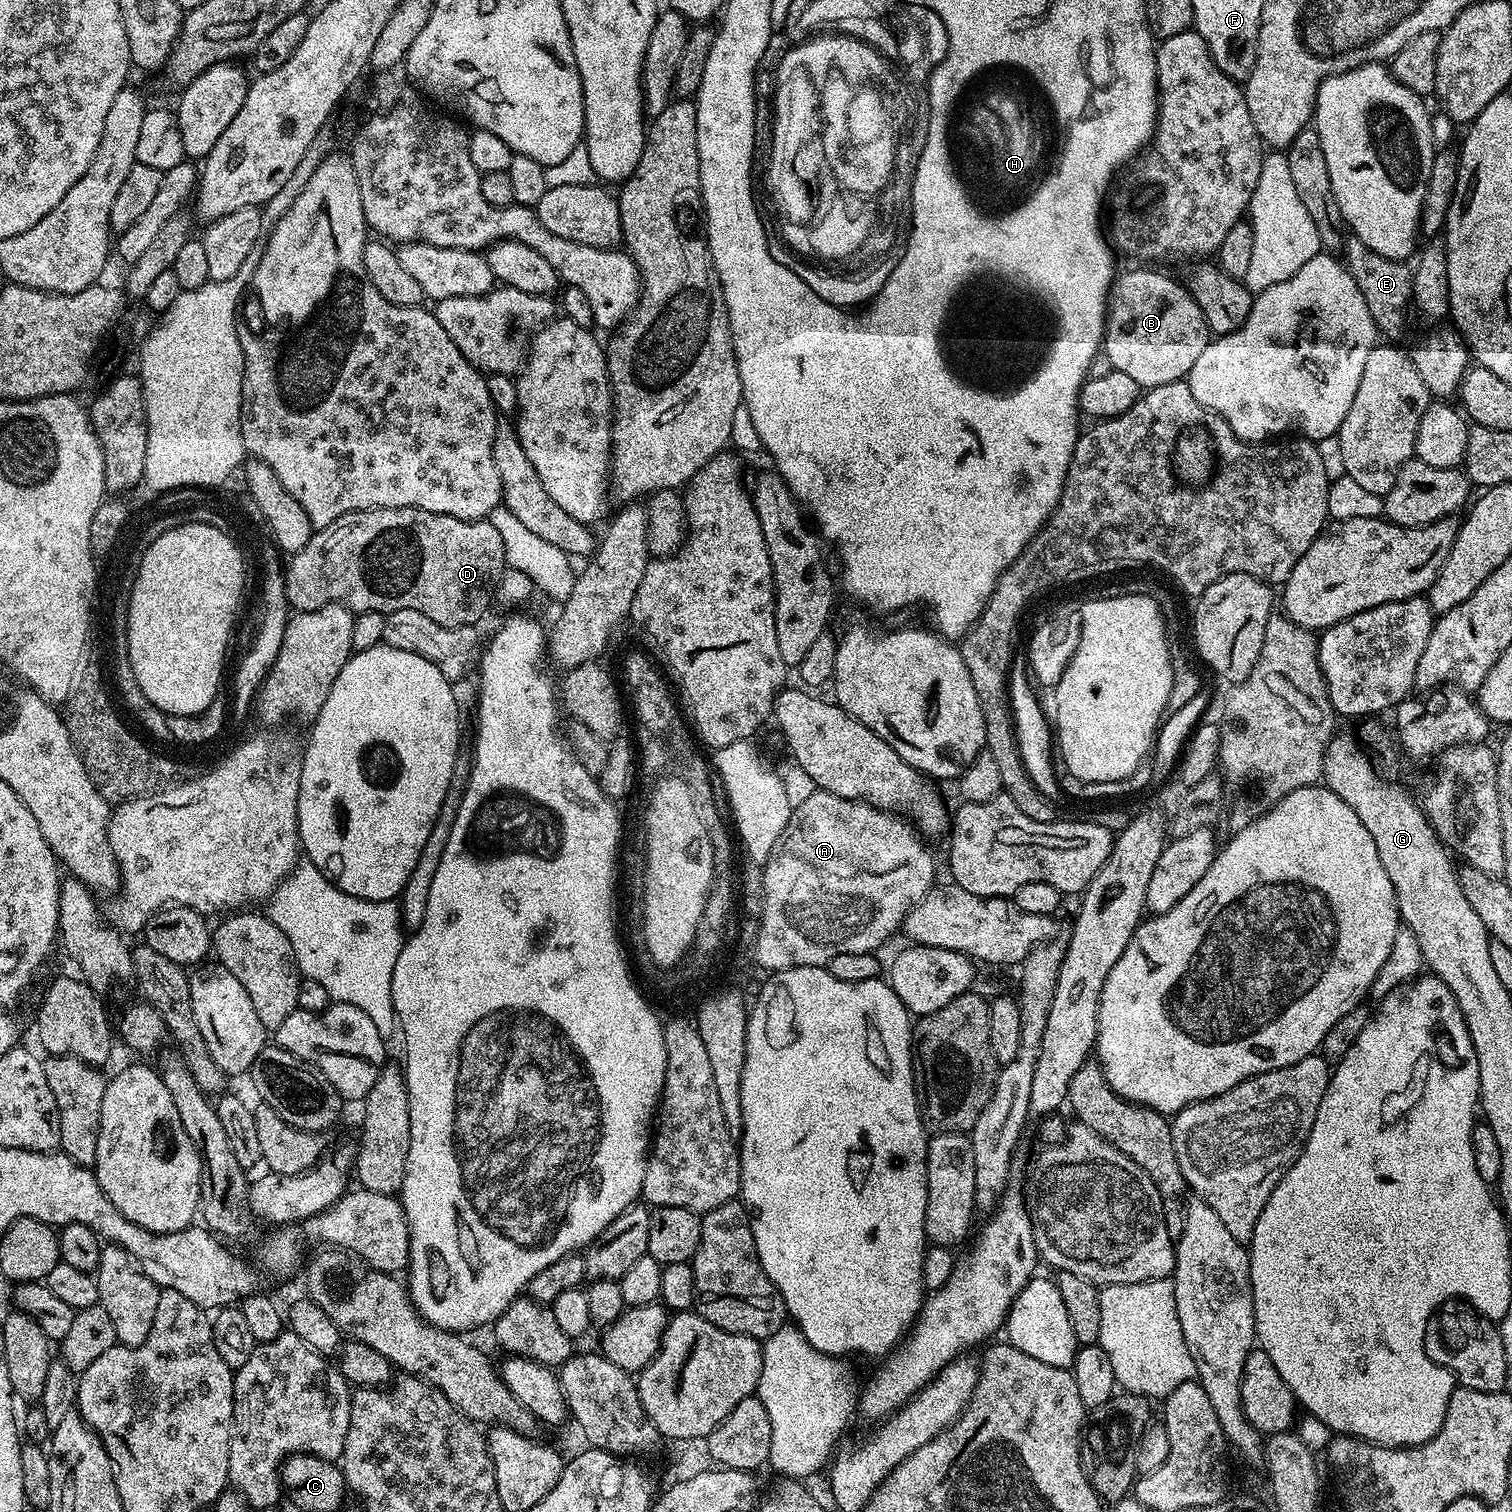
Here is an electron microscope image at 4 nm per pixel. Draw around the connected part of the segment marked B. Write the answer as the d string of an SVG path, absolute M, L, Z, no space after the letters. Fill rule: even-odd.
M1144 266L1148 268L1136 268L1133 272L1126 272L1122 276L1117 275L1114 283L1110 289L1110 307L1106 312L1106 327L1104 330L1104 342L1102 345L1103 355L1108 355L1108 360L1113 369L1122 374L1127 374L1130 378L1134 378L1134 382L1140 384L1141 389L1147 390L1154 386L1166 386L1166 382L1178 382L1184 380L1187 377L1188 371L1194 366L1194 362L1198 362L1198 357L1202 355L1202 350L1206 350L1208 341L1210 339L1210 333L1208 331L1208 323L1206 318L1202 314L1202 310L1198 306L1198 302L1194 299L1191 291L1187 287L1184 288L1175 280L1172 276L1167 276L1164 272L1155 272L1155 267Z

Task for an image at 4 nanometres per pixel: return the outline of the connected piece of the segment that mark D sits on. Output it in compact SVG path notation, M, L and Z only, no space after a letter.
M421 508L351 512L332 527L317 531L312 541L289 560L284 573L286 598L296 612L318 610L327 604L342 604L353 614L418 610L418 614L426 614L426 618L434 618L434 622L447 628L479 625L492 599L498 596L508 563L502 538L491 519L459 520Z

